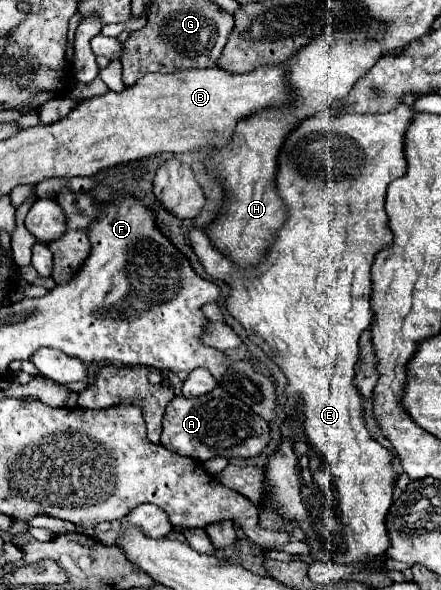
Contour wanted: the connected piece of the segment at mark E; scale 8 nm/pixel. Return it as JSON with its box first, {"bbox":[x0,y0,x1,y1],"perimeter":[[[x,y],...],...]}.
{"bbox":[189,103,413,571],"perimeter":[[[399,103],[393,111],[389,113],[375,113],[375,115],[357,115],[357,113],[349,113],[349,115],[333,115],[329,111],[325,113],[319,113],[315,117],[309,117],[305,119],[303,123],[299,123],[299,129],[295,129],[281,153],[279,153],[279,171],[277,171],[277,191],[281,195],[281,199],[285,201],[287,205],[287,221],[285,225],[281,227],[279,231],[279,237],[277,241],[273,243],[271,251],[265,255],[265,263],[261,263],[259,267],[251,267],[249,269],[243,269],[239,271],[225,255],[221,255],[213,245],[209,247],[209,239],[205,235],[205,227],[195,227],[189,231],[189,239],[191,239],[191,247],[195,251],[195,255],[199,257],[201,265],[205,267],[205,271],[217,279],[217,281],[223,281],[231,287],[225,303],[227,303],[227,311],[243,325],[247,337],[259,347],[263,349],[275,363],[277,367],[283,371],[283,375],[287,377],[287,387],[285,387],[285,427],[281,429],[281,443],[279,443],[279,449],[269,457],[267,465],[263,467],[265,471],[265,483],[267,483],[267,491],[265,491],[265,499],[261,501],[259,505],[259,523],[261,527],[265,529],[271,529],[271,531],[291,531],[293,527],[299,527],[303,533],[305,533],[305,543],[309,545],[309,555],[317,561],[333,561],[333,563],[371,563],[375,561],[375,571],[385,571],[383,567],[385,565],[379,565],[379,561],[385,561],[385,553],[389,549],[389,535],[387,535],[387,527],[385,527],[385,517],[389,513],[389,507],[393,505],[393,493],[395,493],[395,483],[399,479],[399,471],[391,469],[391,461],[393,461],[393,453],[389,449],[385,449],[383,445],[375,443],[367,429],[365,429],[365,423],[363,423],[363,417],[361,417],[361,397],[357,393],[357,389],[353,387],[353,377],[355,377],[355,361],[359,359],[359,337],[361,333],[371,325],[371,265],[373,265],[373,259],[375,255],[385,249],[387,245],[391,245],[393,241],[393,235],[391,235],[391,229],[389,229],[389,217],[385,213],[385,189],[391,181],[395,181],[397,177],[403,177],[405,171],[407,171],[407,161],[405,161],[405,155],[403,155],[403,135],[411,123],[411,117],[413,117],[413,111],[409,109],[409,105],[405,103]]]}

